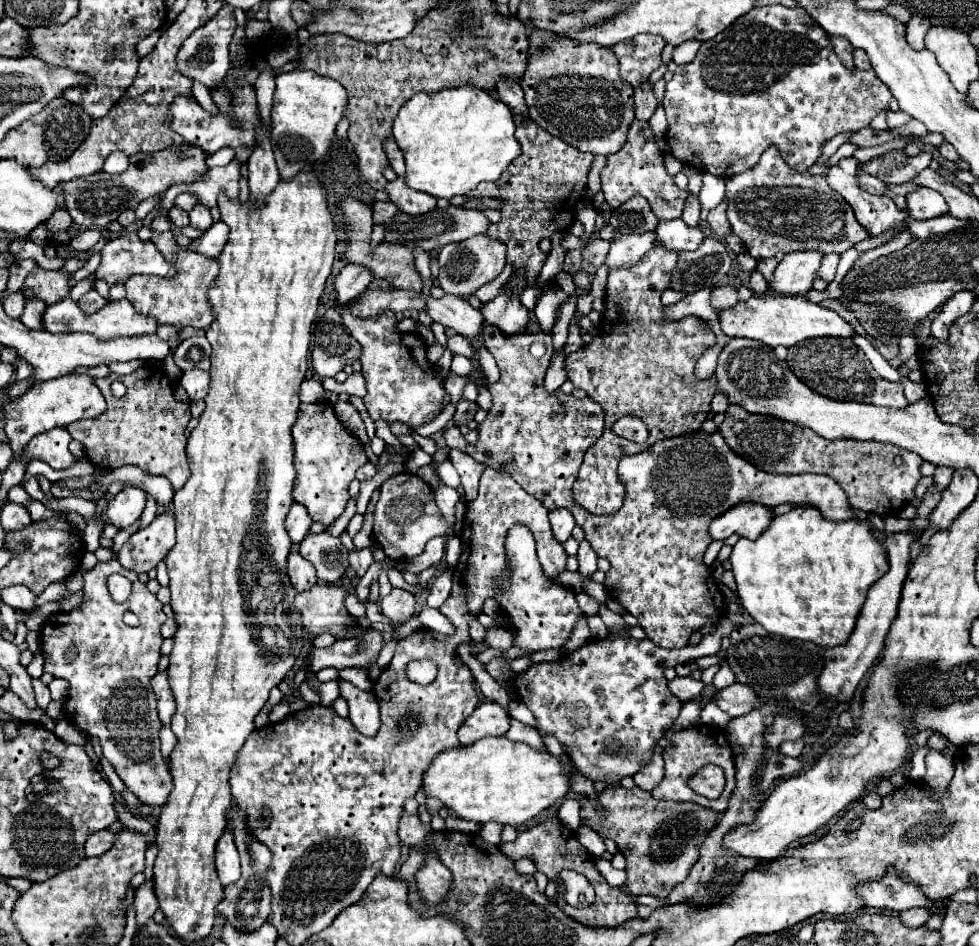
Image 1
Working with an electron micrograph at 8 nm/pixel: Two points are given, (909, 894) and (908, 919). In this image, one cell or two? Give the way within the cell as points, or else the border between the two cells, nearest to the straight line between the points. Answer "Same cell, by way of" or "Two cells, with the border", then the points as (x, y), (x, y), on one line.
Two cells, with the border (899, 912), (919, 907), (921, 909), (929, 910), (931, 914)

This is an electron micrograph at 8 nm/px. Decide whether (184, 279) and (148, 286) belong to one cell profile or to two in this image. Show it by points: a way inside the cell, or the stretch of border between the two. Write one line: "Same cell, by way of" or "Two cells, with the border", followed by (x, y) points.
Same cell, by way of (166, 287)

